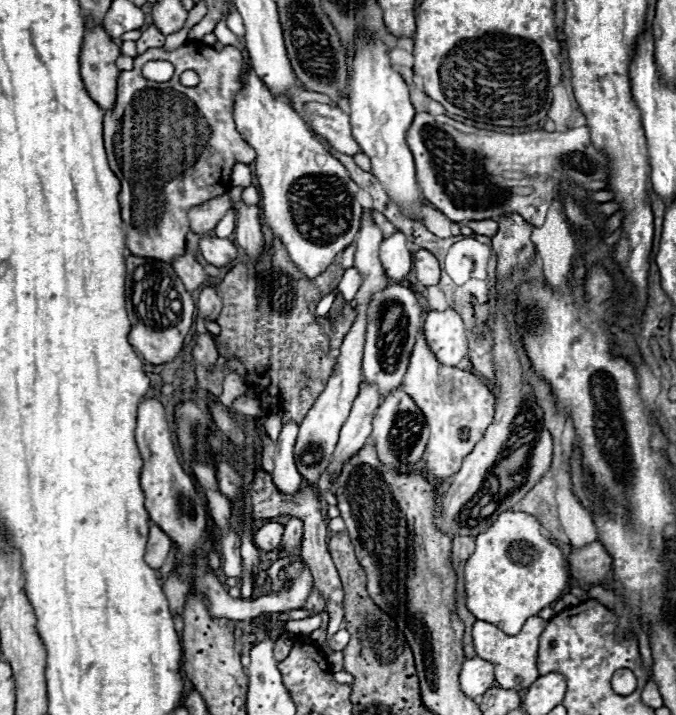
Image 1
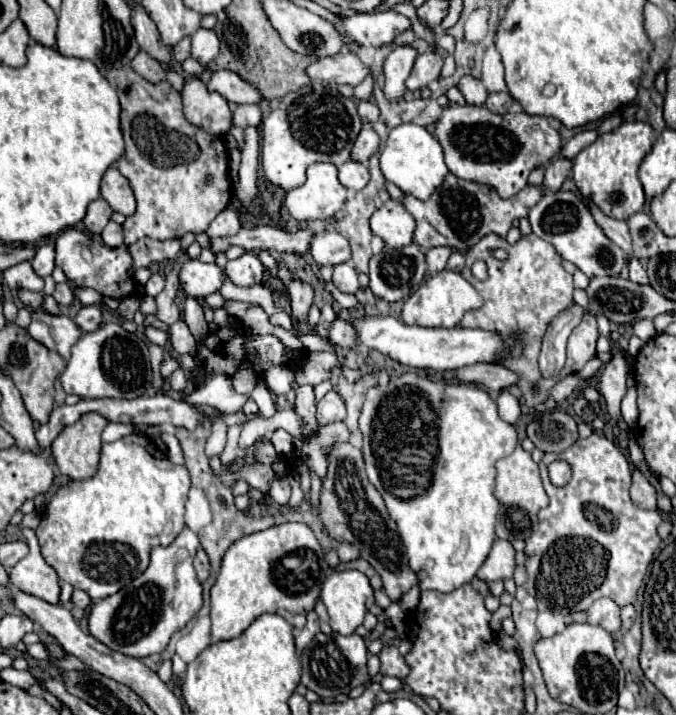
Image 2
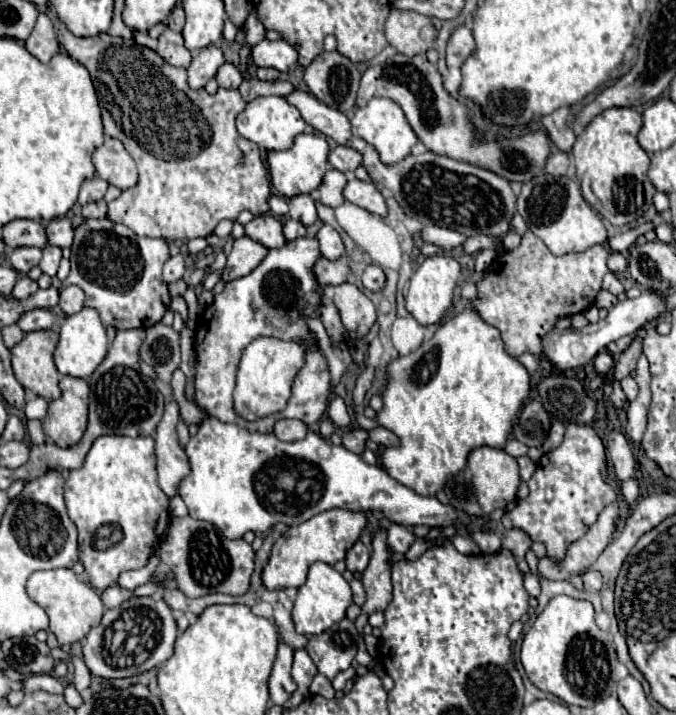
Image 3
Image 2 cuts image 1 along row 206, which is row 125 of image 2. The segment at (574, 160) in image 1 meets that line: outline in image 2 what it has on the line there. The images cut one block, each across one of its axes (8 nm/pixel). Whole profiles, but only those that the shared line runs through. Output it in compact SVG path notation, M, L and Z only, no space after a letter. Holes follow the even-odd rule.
M448 104L440 122L434 126L434 136L444 148L446 166L452 174L464 180L494 186L502 198L518 194L528 184L526 180L530 170L548 164L554 156L558 156L562 146L558 130L552 130L544 116L530 116L526 112L498 116L484 106Z

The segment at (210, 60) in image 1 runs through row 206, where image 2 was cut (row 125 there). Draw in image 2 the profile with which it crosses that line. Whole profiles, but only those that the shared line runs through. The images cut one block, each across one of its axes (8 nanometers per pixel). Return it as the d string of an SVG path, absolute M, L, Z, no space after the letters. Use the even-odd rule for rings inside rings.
M130 66L114 68L106 72L108 82L116 88L120 106L122 106L122 132L126 140L126 154L114 164L122 176L128 178L130 188L136 196L138 208L136 214L128 216L122 224L124 242L134 244L138 238L148 236L154 240L182 238L186 232L206 232L210 222L228 206L232 196L232 184L226 178L228 170L228 150L222 136L210 136L204 130L192 126L182 114L182 98L168 82L150 84ZM206 176L212 176L212 182L206 184Z

